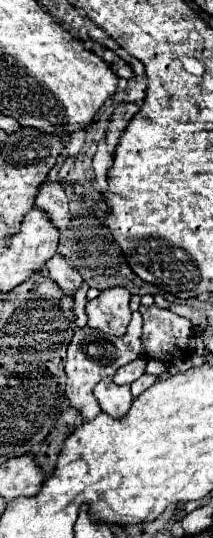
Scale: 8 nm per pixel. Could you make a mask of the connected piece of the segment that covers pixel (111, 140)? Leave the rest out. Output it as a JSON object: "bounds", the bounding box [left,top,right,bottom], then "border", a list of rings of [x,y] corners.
{"bounds":[106,103,138,155],"border":[[[122,103],[116,107],[116,111],[110,117],[110,125],[106,131],[106,143],[108,143],[108,151],[110,155],[114,155],[114,149],[120,141],[120,135],[124,133],[126,125],[130,123],[130,119],[138,113],[138,105],[136,103]]]}

